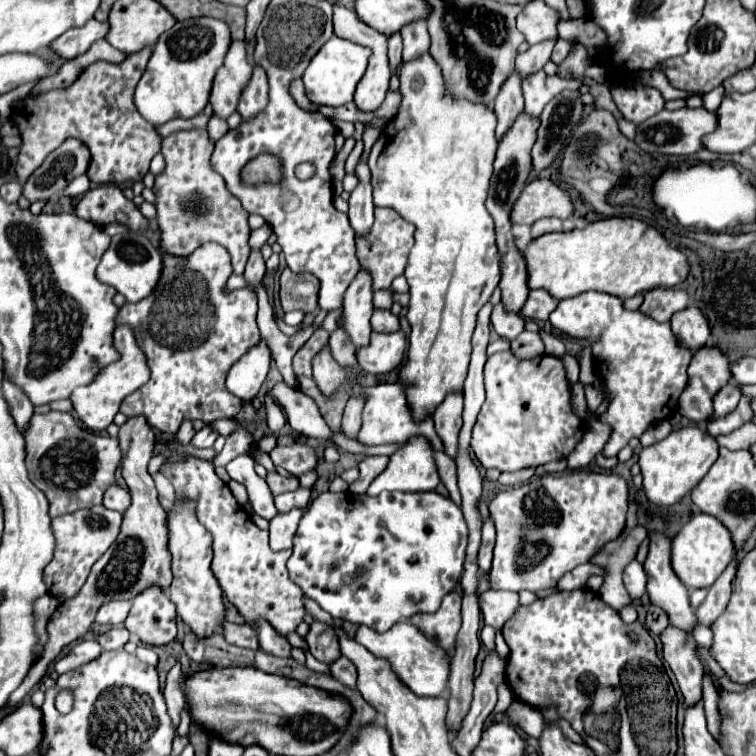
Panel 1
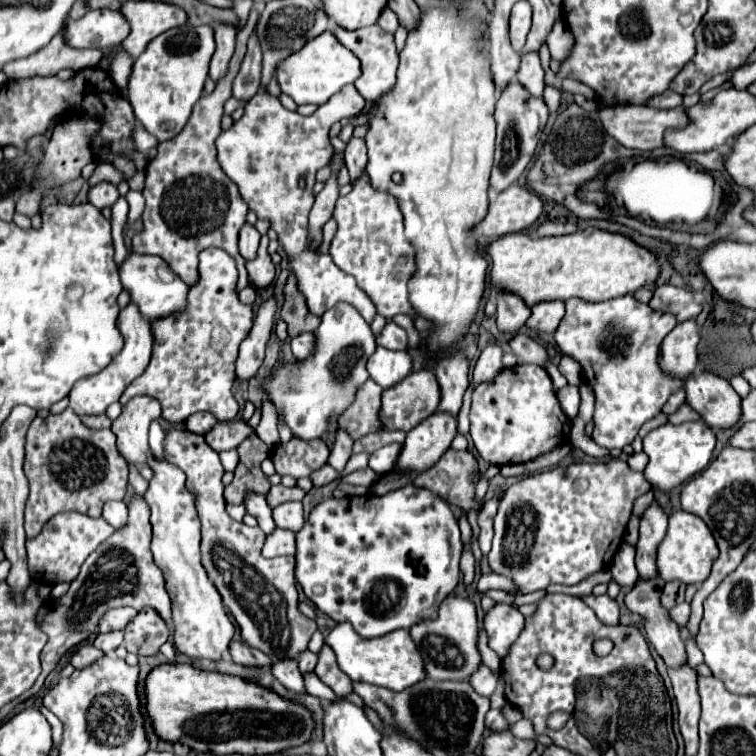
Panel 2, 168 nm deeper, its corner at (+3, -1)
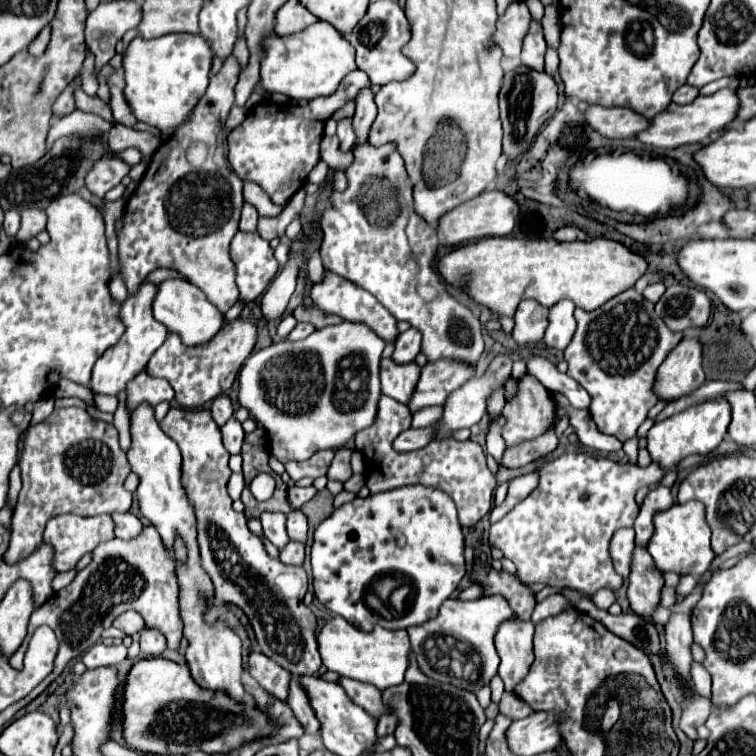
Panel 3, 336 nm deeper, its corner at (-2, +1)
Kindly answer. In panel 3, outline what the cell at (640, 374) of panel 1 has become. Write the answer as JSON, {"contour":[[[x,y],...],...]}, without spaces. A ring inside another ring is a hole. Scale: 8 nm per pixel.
{"contour":[[[627,289],[595,311],[575,309],[577,331],[565,349],[565,361],[569,363],[567,375],[571,375],[575,381],[579,381],[591,395],[589,411],[591,411],[591,417],[593,417],[597,429],[601,433],[617,437],[621,443],[625,443],[637,435],[637,429],[647,419],[649,409],[659,401],[659,397],[653,391],[657,367],[683,337],[683,333],[671,331],[655,315],[653,307],[655,305],[651,301],[647,301],[641,293],[637,293],[635,289]]]}

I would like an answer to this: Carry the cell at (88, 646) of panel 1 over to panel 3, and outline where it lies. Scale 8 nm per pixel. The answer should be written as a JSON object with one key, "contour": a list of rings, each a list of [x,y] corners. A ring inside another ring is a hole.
{"contour":[[[95,643],[83,657],[81,661],[87,665],[87,669],[97,669],[97,667],[109,667],[109,665],[119,665],[127,657],[127,647],[125,645],[103,645]]]}

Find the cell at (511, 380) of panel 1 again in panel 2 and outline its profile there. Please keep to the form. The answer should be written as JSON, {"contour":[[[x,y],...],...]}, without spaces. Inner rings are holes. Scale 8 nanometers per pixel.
{"contour":[[[522,365],[504,369],[494,383],[482,383],[472,393],[472,407],[470,407],[470,435],[472,441],[484,461],[508,465],[508,463],[524,463],[550,449],[568,441],[570,435],[570,419],[566,419],[556,393],[552,389],[550,375],[538,365]]]}

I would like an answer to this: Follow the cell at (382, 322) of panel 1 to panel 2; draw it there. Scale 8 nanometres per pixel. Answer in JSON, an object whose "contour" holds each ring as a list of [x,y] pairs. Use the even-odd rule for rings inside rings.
{"contour":[[[386,323],[384,331],[376,337],[376,343],[386,347],[386,349],[392,349],[392,351],[404,351],[408,349],[408,337],[406,337],[406,331],[402,327],[398,327],[396,323]]]}

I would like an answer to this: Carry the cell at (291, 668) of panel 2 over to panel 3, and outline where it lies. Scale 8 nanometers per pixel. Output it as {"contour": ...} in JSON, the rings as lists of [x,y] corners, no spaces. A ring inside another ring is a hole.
{"contour":[[[291,677],[291,683],[289,683],[289,697],[287,697],[287,703],[289,707],[293,709],[295,717],[303,723],[305,727],[305,733],[315,733],[319,729],[319,721],[315,717],[315,711],[309,703],[309,697],[307,697],[307,691],[303,689],[303,685],[299,683],[299,677]]]}

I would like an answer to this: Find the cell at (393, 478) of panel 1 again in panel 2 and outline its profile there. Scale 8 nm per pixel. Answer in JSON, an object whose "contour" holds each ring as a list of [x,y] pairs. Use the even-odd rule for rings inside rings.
{"contour":[[[442,411],[432,413],[418,423],[402,445],[402,453],[394,469],[402,471],[424,471],[432,467],[440,455],[450,449],[452,439],[458,433],[458,419]]]}

